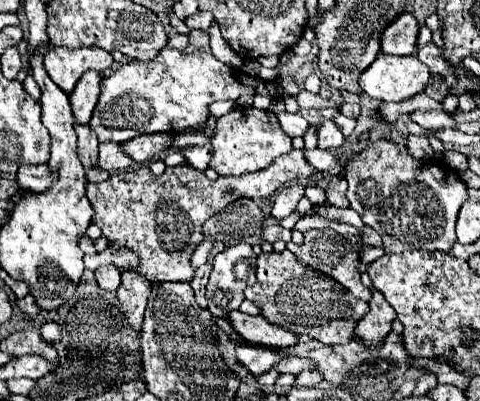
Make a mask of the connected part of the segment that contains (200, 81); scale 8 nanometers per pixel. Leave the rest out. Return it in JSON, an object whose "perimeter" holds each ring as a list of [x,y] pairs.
{"perimeter":[[[201,30],[189,32],[189,46],[175,50],[165,46],[155,60],[125,62],[119,70],[111,72],[101,82],[99,102],[91,116],[91,130],[99,142],[125,142],[133,136],[171,132],[181,134],[199,130],[201,122],[209,118],[209,104],[215,100],[237,100],[239,96],[297,96],[299,86],[291,76],[279,76],[275,82],[257,82],[239,68],[219,62],[209,46],[209,34]]]}

